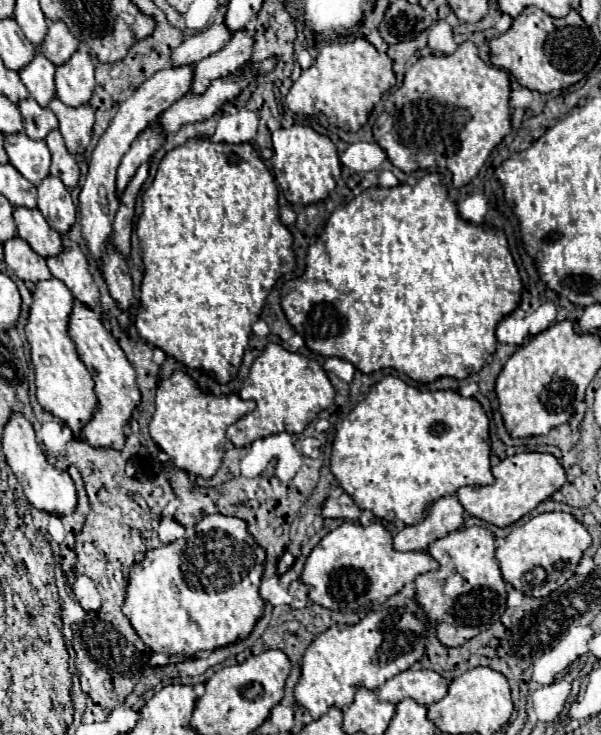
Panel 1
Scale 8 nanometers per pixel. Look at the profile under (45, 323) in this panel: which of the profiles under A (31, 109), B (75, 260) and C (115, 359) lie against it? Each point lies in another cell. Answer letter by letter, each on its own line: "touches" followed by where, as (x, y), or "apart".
A: apart
B: touches (66, 286)
C: touches (85, 367)

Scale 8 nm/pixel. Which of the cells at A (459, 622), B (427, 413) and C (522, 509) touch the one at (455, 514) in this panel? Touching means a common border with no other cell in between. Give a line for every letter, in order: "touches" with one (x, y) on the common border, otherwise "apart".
A: touches (442, 537)
B: touches (426, 510)
C: touches (461, 503)

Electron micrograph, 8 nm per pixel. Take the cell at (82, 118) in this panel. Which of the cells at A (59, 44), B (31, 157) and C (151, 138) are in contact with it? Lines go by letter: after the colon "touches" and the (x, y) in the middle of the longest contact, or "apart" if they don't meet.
A: apart
B: apart
C: apart

